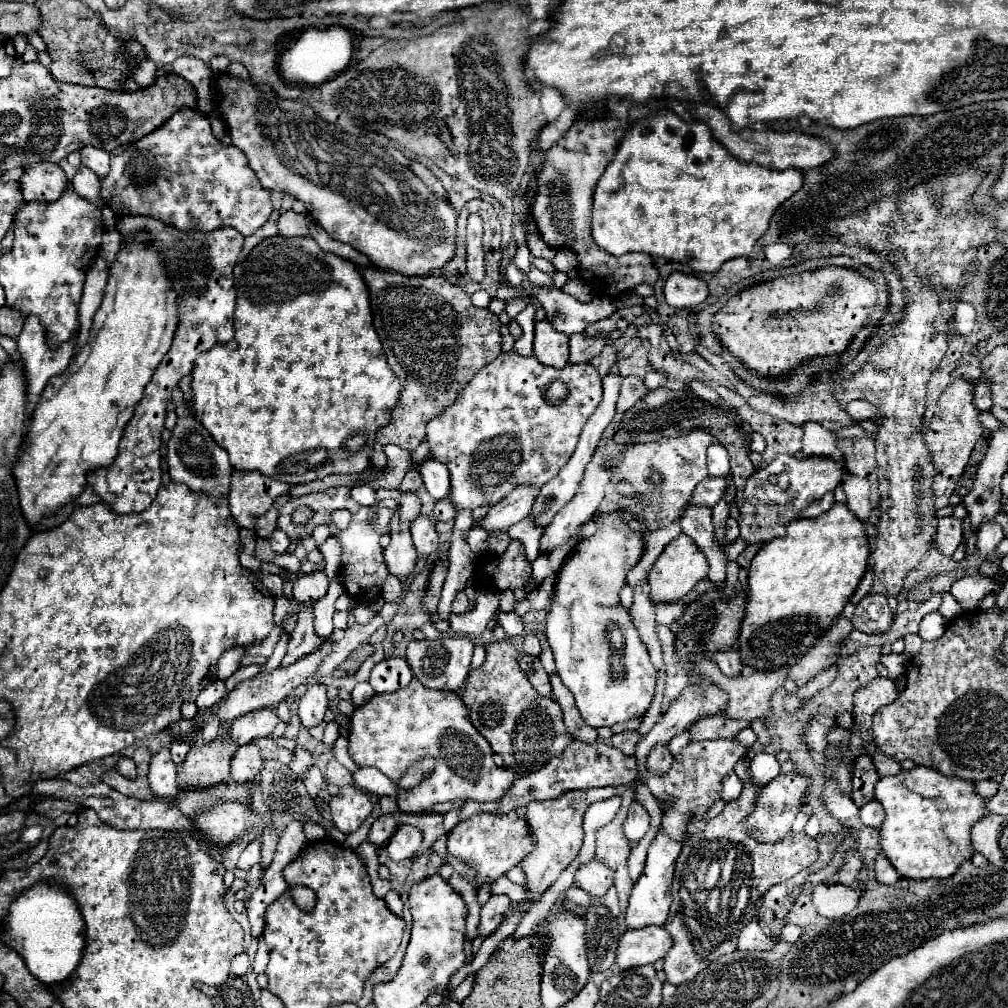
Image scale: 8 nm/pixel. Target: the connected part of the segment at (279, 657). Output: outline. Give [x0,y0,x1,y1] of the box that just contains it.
[264,633,289,671]

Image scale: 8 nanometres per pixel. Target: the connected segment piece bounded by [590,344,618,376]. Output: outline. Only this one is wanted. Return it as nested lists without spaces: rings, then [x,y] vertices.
[[[606,344],[604,350],[602,350],[590,364],[596,366],[596,370],[600,372],[600,376],[606,376],[606,374],[612,370],[612,366],[614,366],[616,360],[618,360],[618,352],[614,350],[612,344]]]

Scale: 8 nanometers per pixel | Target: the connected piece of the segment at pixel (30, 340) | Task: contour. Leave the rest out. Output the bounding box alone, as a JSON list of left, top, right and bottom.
[18,318,76,406]

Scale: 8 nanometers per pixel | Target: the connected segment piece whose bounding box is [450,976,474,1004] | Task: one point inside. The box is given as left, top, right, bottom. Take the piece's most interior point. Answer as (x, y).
(465, 988)

